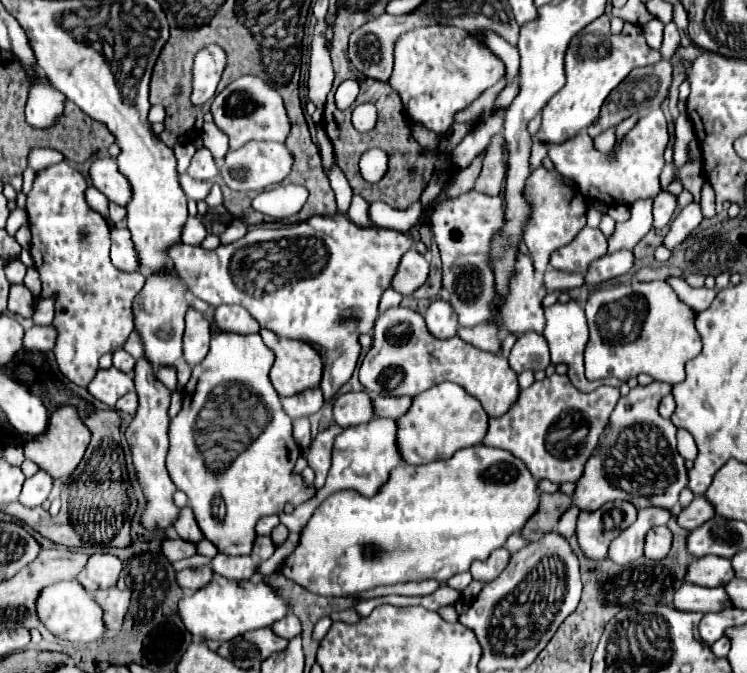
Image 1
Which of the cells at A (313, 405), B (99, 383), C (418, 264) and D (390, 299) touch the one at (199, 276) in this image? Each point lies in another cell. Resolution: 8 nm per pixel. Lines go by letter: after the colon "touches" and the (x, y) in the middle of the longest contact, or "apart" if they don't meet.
A: touches (322, 392)
B: apart
C: touches (397, 265)
D: touches (380, 299)

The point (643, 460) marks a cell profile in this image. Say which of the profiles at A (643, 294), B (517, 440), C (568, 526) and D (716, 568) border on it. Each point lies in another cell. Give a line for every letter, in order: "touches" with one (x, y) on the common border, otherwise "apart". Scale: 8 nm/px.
A: touches (662, 381)
B: touches (598, 440)
C: touches (576, 506)
D: apart

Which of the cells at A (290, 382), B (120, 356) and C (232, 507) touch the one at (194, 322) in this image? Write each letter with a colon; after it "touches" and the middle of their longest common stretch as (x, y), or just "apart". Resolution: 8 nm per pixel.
A: apart
B: apart
C: touches (207, 352)

